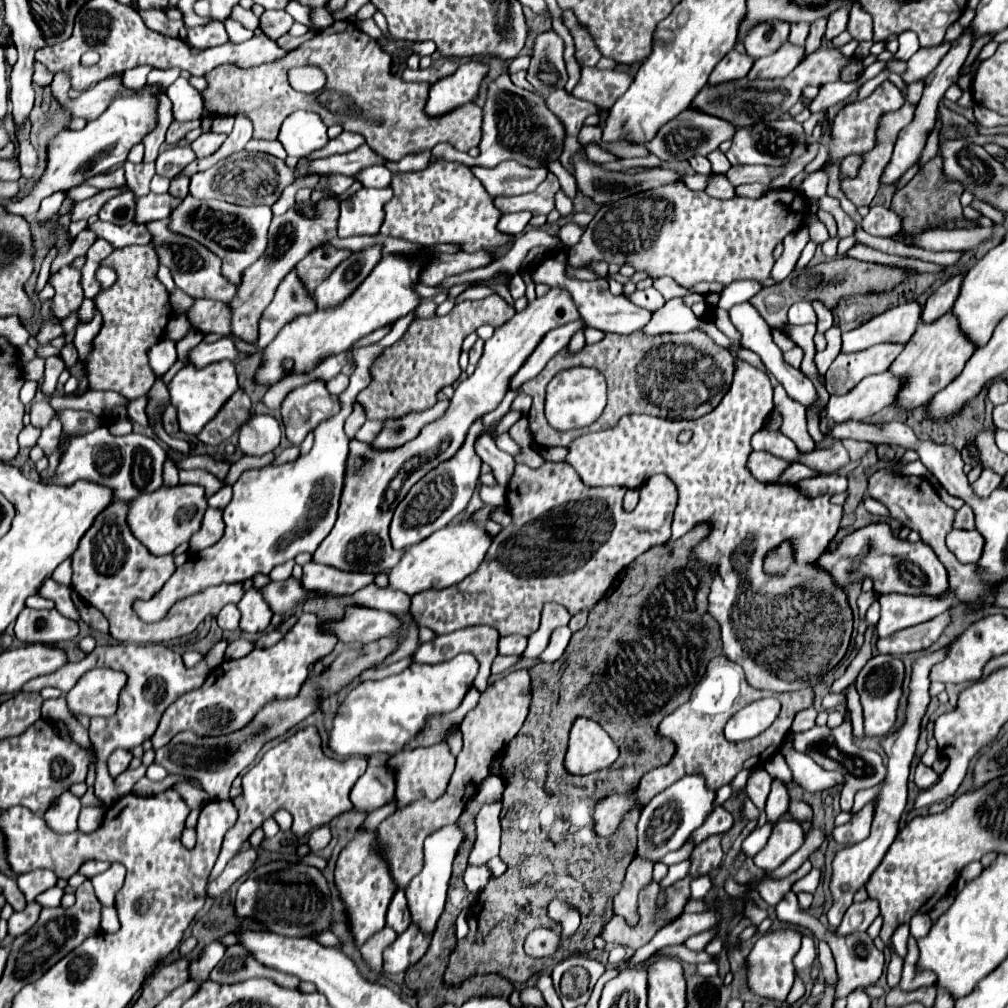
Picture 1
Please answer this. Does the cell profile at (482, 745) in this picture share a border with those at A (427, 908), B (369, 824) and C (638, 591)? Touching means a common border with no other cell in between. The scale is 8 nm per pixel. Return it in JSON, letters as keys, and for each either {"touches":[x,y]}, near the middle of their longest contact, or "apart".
{"A":{"touches":[423,852]},"B":{"touches":[385,819]},"C":{"touches":[528,708]}}

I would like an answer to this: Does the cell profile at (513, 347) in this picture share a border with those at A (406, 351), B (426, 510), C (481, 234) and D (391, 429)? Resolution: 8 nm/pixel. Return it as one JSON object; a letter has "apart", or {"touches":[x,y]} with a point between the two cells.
{"A":{"touches":[506,321]},"B":{"touches":[440,463]},"C":"apart","D":{"touches":[413,438]}}

